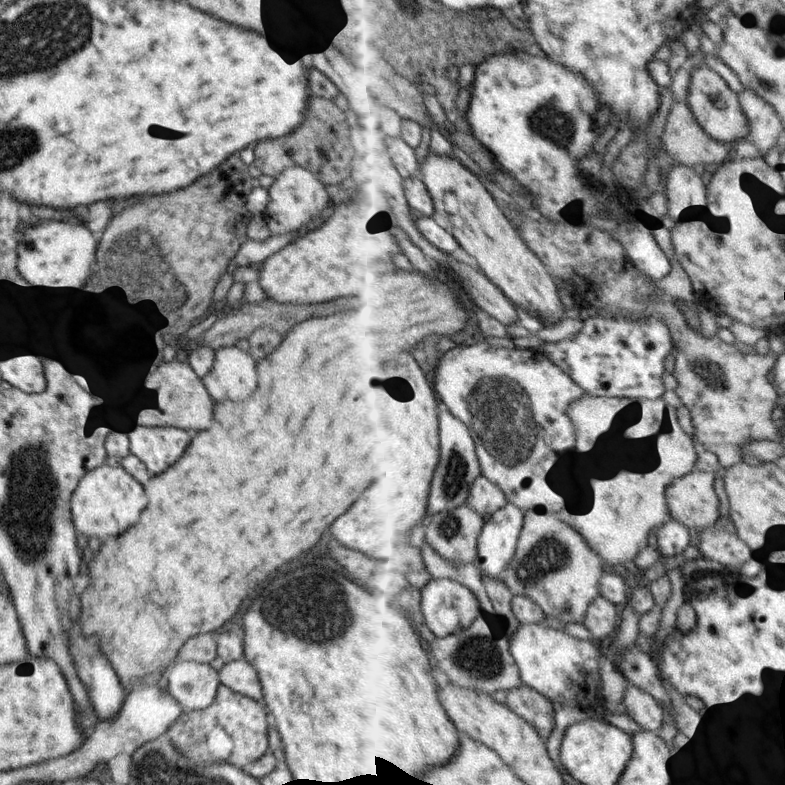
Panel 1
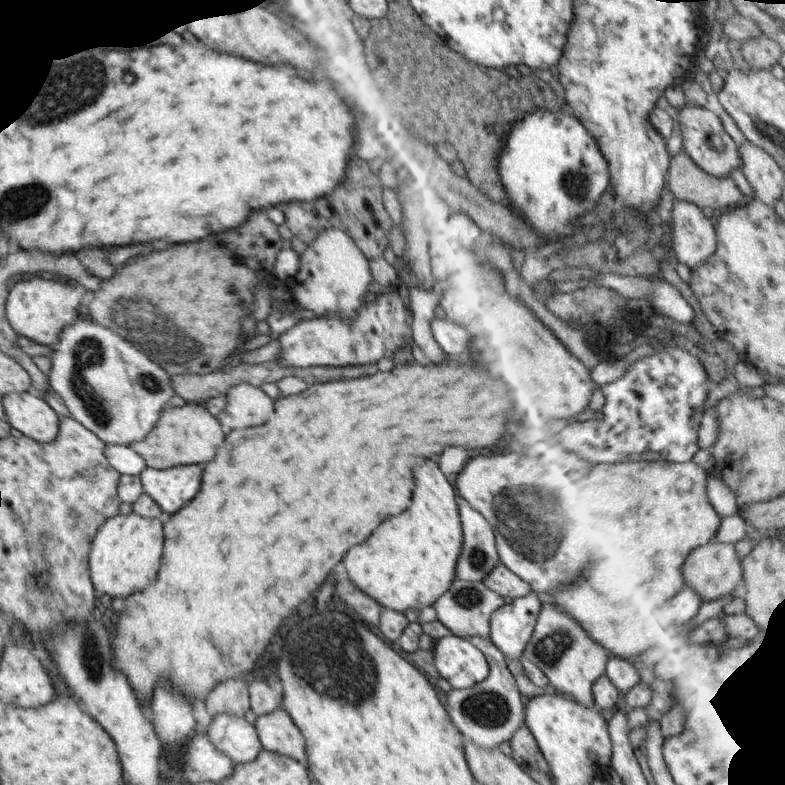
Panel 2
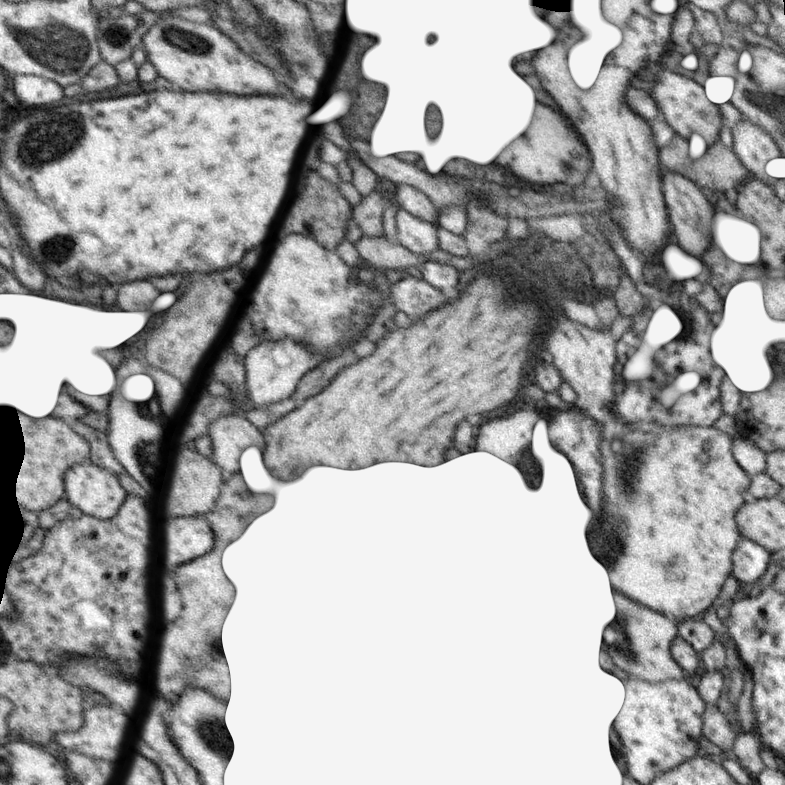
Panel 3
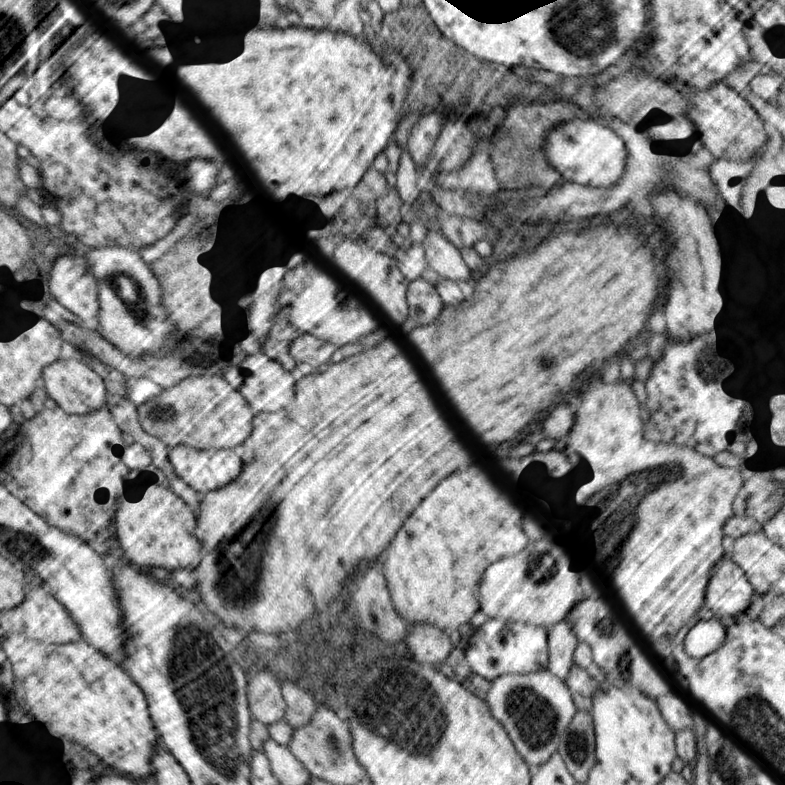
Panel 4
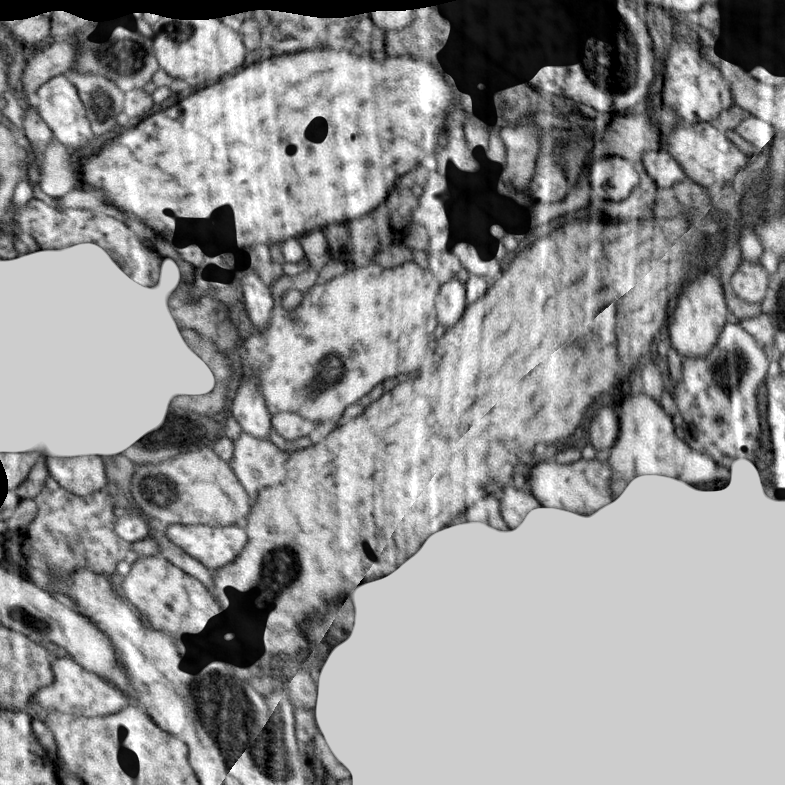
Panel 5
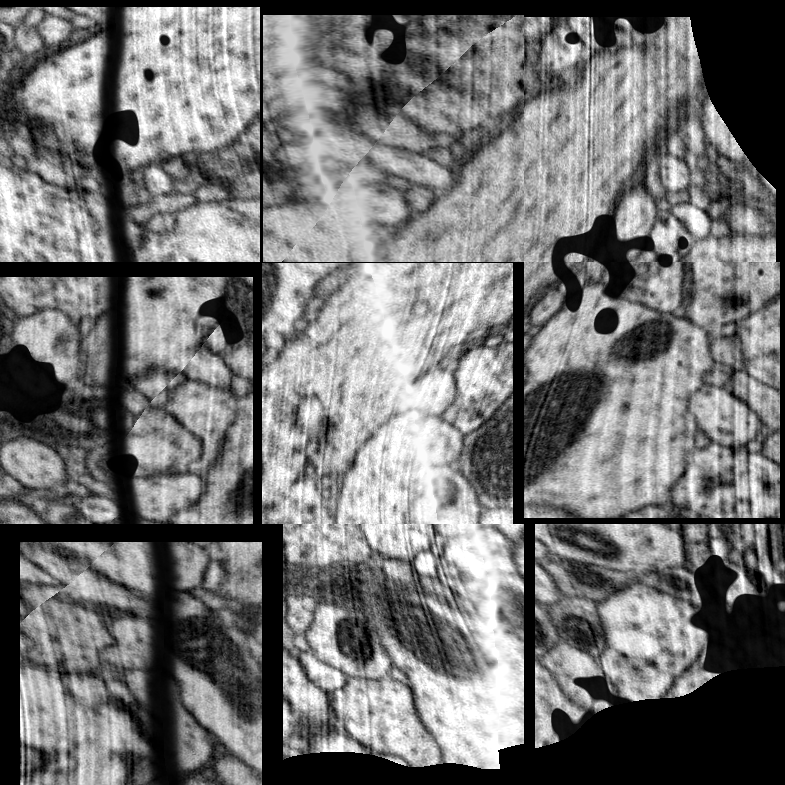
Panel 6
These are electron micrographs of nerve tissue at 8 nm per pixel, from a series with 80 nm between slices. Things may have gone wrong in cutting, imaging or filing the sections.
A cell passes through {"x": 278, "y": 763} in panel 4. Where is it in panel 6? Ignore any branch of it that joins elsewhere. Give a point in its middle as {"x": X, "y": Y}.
{"x": 327, "y": 678}

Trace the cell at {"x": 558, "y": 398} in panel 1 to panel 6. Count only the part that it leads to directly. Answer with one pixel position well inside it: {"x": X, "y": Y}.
{"x": 486, "y": 386}

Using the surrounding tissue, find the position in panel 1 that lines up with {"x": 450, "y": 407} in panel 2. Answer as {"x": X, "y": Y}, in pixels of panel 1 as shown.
{"x": 428, "y": 299}

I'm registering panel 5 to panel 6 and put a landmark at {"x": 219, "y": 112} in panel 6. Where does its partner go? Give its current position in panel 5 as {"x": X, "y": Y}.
{"x": 366, "y": 173}

